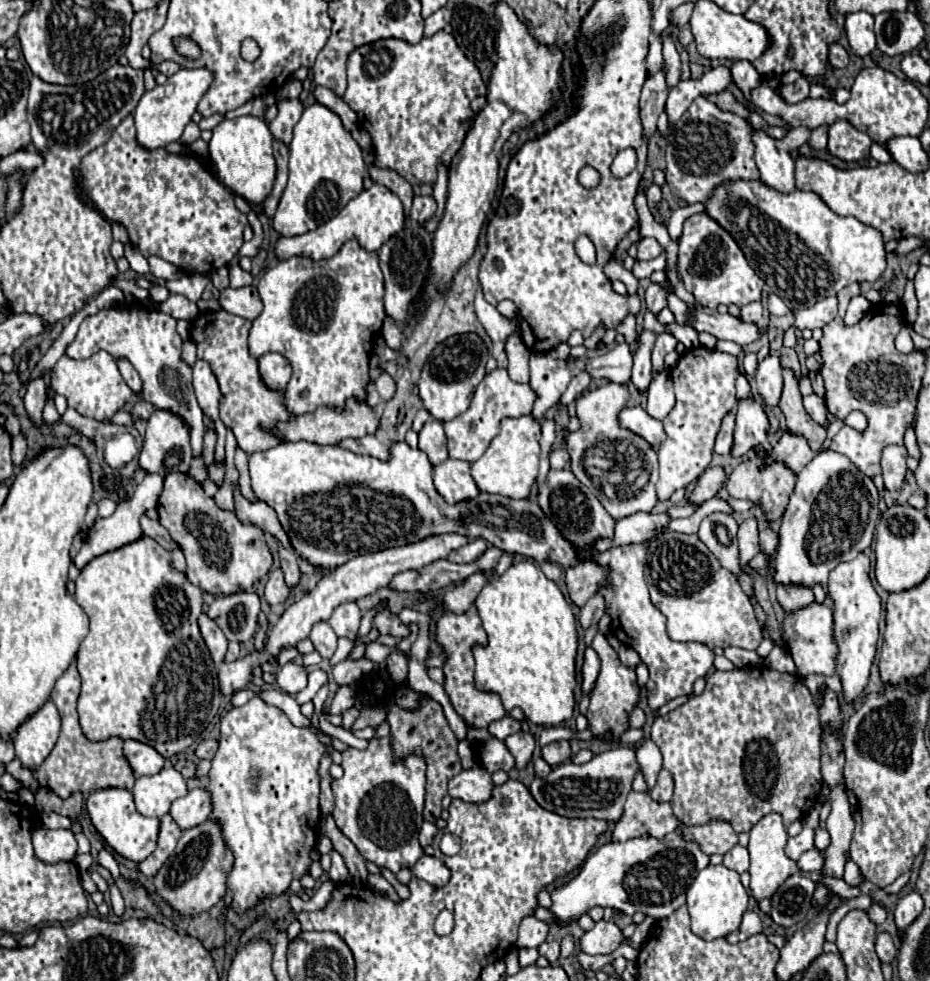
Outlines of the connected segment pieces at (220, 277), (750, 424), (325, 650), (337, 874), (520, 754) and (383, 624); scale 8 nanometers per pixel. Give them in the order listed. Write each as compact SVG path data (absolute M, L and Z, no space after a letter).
M222 267L222 269L214 271L214 273L210 275L210 279L212 279L212 283L214 283L214 287L216 287L218 291L226 289L226 287L228 287L228 267Z
M750 397L740 401L736 411L736 429L734 429L734 443L732 443L732 457L742 457L756 445L764 443L768 435L768 417L764 409Z
M318 621L312 627L310 633L310 641L314 643L314 649L324 657L330 659L336 651L336 633L332 631L332 627L328 625L328 621Z
M332 851L330 855L332 855L332 869L330 869L330 873L328 873L330 879L334 879L334 881L344 881L344 879L348 877L348 869L346 869L340 853L338 853L338 851Z
M518 731L518 733L510 735L504 743L506 743L506 749L514 755L516 769L524 769L534 753L534 745L536 745L534 737L526 731Z
M382 611L374 617L374 627L380 631L380 635L394 635L394 637L408 637L410 629L408 625L404 625L398 615L394 615L392 611Z

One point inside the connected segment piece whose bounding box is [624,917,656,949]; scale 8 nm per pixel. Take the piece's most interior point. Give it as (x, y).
(645, 928)

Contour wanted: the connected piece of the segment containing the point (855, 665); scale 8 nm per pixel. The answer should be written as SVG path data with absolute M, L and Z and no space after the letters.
M860 553L856 559L848 563L840 563L830 573L828 591L834 599L834 639L840 647L840 653L836 659L836 673L842 679L844 699L852 705L858 697L862 697L864 687L868 685L868 675L870 675L874 653L876 653L876 641L878 641L878 621L882 613L880 597L870 579L868 555Z

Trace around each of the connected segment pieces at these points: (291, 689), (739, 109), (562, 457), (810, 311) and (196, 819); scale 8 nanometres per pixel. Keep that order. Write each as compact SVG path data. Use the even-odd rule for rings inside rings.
M286 663L278 673L276 673L276 683L280 685L282 691L296 695L306 687L306 671L298 663Z
M724 91L724 93L714 93L714 95L704 95L708 101L712 101L716 107L724 109L724 111L730 111L730 113L738 113L740 117L746 117L748 119L748 109L744 105L740 105L732 93Z
M554 449L554 451L550 453L550 465L552 465L554 469L566 467L568 461L570 461L570 457L568 457L568 451L566 451L566 449Z
M826 297L824 301L818 301L816 305L796 311L796 329L822 329L826 323L830 323L838 313L838 301L836 297Z
M192 789L188 791L188 795L176 799L168 813L182 831L192 829L210 817L212 813L210 793L206 789Z

